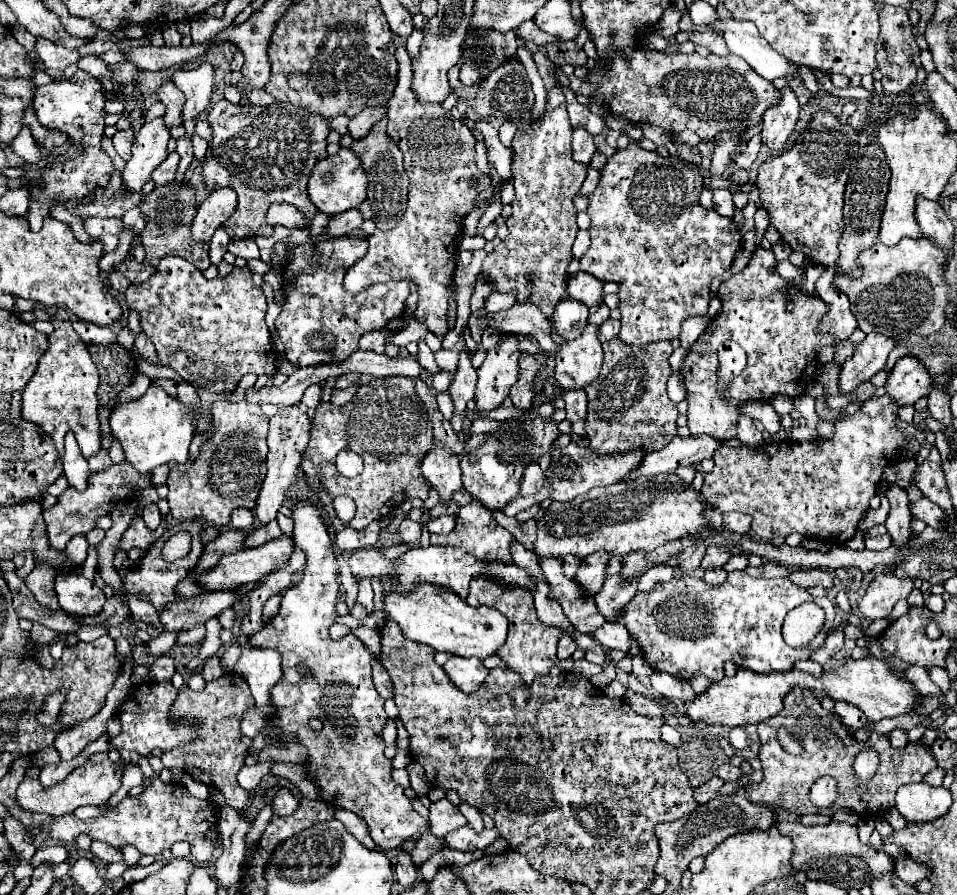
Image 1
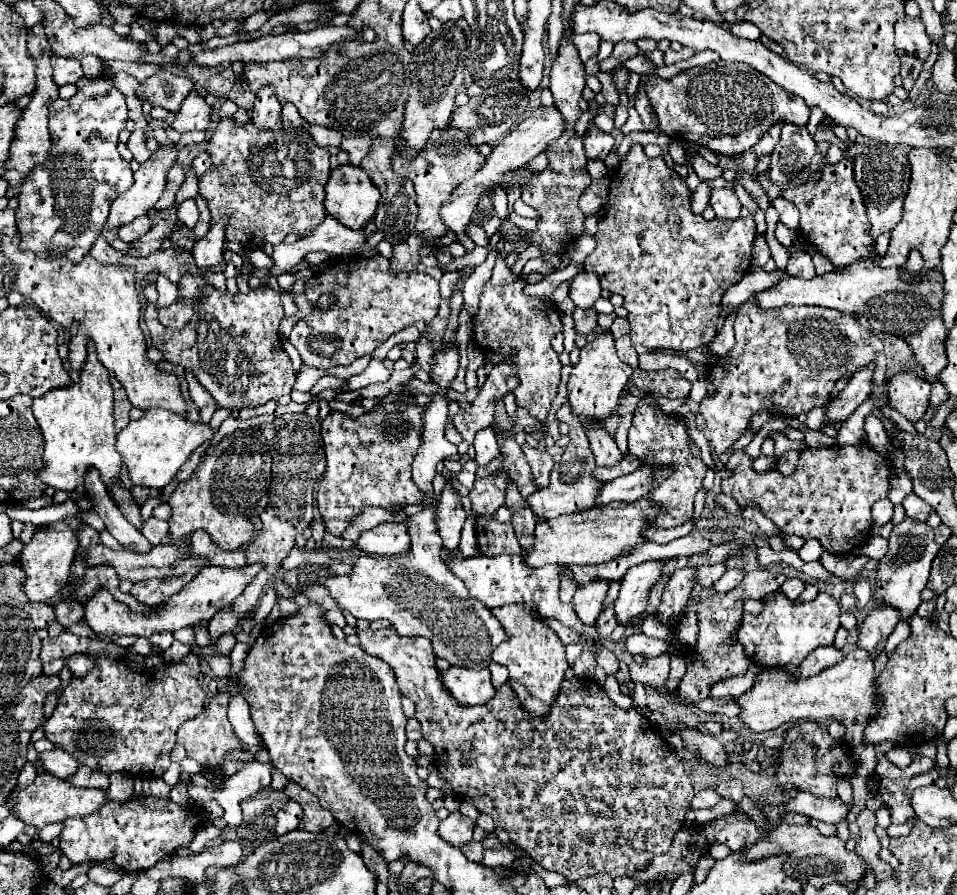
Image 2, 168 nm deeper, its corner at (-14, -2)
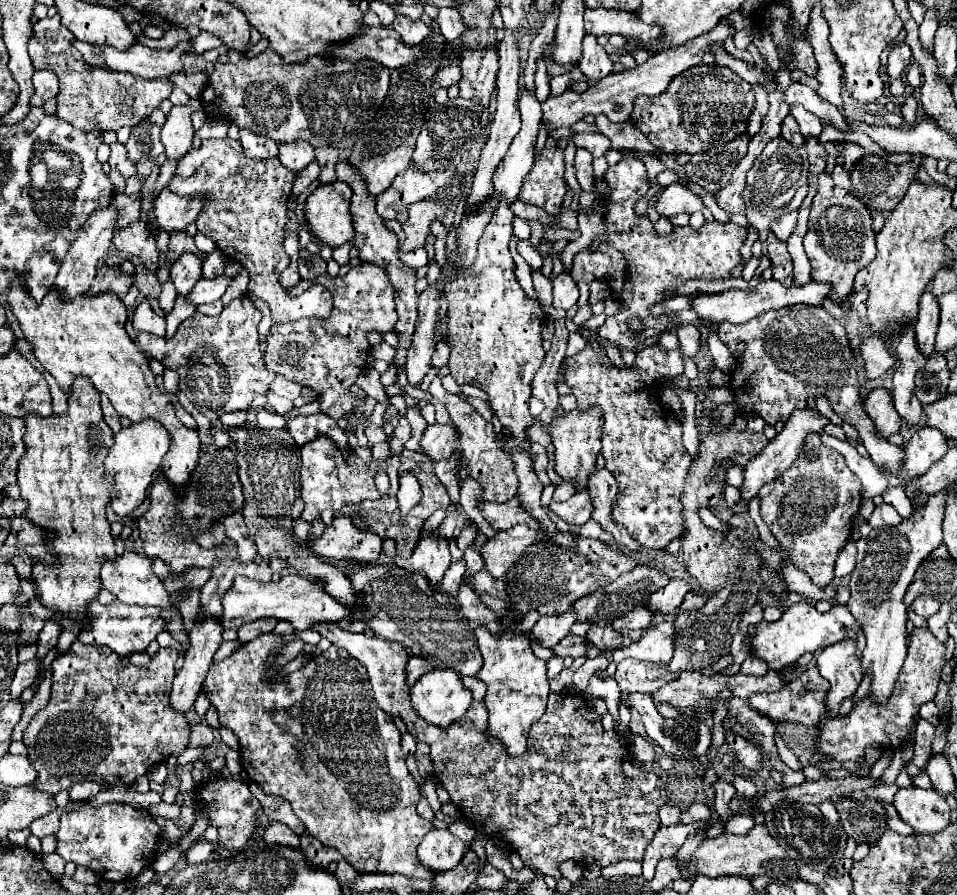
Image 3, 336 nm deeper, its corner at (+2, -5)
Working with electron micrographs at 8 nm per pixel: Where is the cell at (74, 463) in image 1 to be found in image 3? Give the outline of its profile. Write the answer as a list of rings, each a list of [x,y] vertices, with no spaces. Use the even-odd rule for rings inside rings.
[[[126,553],[122,557],[118,557],[116,561],[108,561],[104,563],[102,569],[102,589],[108,589],[110,593],[114,593],[122,603],[134,603],[134,605],[152,605],[160,609],[160,615],[164,617],[164,621],[168,621],[168,625],[164,627],[164,631],[168,631],[172,635],[172,639],[176,639],[180,643],[180,653],[186,653],[190,649],[190,639],[186,635],[184,623],[182,623],[182,615],[176,607],[172,607],[168,593],[164,589],[162,579],[152,571],[152,561],[144,555],[134,555],[134,553]]]

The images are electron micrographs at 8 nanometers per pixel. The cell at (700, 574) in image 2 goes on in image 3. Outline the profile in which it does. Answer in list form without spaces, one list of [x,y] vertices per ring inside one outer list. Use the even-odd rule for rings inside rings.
[[[672,579],[666,587],[658,589],[656,593],[652,593],[652,597],[648,599],[646,607],[648,609],[656,609],[656,613],[672,613],[684,601],[684,595],[688,591],[690,591],[688,583],[678,581],[678,579]]]

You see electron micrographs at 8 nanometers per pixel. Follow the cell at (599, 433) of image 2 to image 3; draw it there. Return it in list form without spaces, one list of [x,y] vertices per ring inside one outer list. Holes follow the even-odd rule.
[[[596,469],[596,473],[590,477],[588,481],[588,493],[592,497],[594,503],[594,511],[592,511],[592,519],[600,523],[600,527],[612,535],[614,543],[620,549],[628,549],[628,551],[642,551],[640,545],[636,545],[636,541],[632,541],[632,537],[628,537],[628,531],[616,523],[612,519],[612,503],[618,495],[618,487],[616,487],[616,479],[606,471],[606,469]]]

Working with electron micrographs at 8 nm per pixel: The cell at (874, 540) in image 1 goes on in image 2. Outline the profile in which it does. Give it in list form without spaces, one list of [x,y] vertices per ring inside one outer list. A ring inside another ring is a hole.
[[[874,536],[868,540],[868,544],[862,546],[862,554],[878,560],[878,558],[884,558],[884,554],[888,552],[888,540],[886,538],[880,538],[880,536]]]

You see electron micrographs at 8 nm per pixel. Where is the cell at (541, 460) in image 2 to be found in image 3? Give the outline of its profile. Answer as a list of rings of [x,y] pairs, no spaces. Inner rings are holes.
[[[532,445],[532,451],[530,453],[532,453],[530,457],[534,461],[534,471],[536,471],[538,479],[542,481],[542,485],[550,485],[550,477],[546,473],[546,469],[548,469],[548,451],[546,451],[546,447]]]

